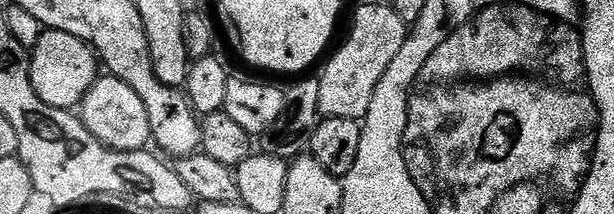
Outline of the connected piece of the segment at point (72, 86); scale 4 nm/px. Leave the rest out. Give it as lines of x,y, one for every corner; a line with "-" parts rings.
44,29
29,57
33,88
37,96
41,96
41,100
53,108
74,111
101,74
96,51
77,36
69,36
69,32

